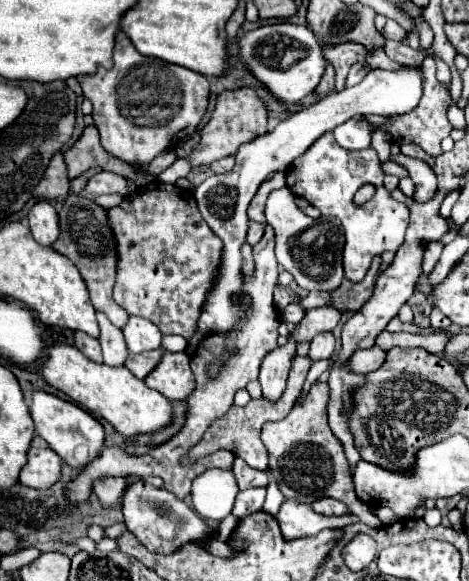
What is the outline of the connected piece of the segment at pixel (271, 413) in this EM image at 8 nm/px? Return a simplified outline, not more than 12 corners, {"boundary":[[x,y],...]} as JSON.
{"boundary":[[294,357],[278,401],[232,405],[194,445],[190,457],[228,449],[268,471],[262,424],[290,413],[312,365]]}

